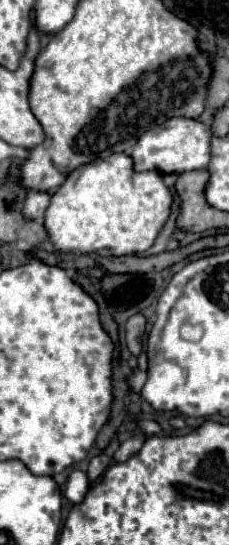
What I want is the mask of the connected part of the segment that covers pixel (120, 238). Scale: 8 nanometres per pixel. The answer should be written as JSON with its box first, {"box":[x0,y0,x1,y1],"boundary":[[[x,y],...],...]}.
{"box":[44,155,172,257],"boundary":[[[112,155],[74,169],[68,179],[52,193],[50,205],[44,215],[44,227],[48,241],[62,253],[98,253],[102,257],[122,257],[142,253],[152,247],[160,229],[164,227],[172,205],[172,193],[164,185],[162,175],[156,171],[138,173],[132,169],[128,155]]]}

